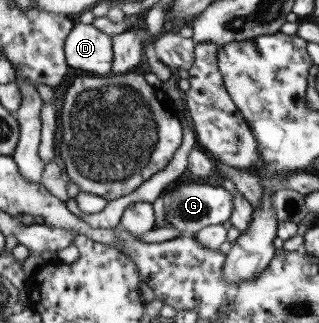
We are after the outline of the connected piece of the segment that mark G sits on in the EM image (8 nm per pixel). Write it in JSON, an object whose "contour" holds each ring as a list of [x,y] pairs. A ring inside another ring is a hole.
{"contour":[[[183,183],[171,191],[164,192],[164,220],[171,227],[185,235],[192,236],[199,229],[219,227],[229,220],[233,212],[233,197],[229,190],[221,186],[199,183]]]}

